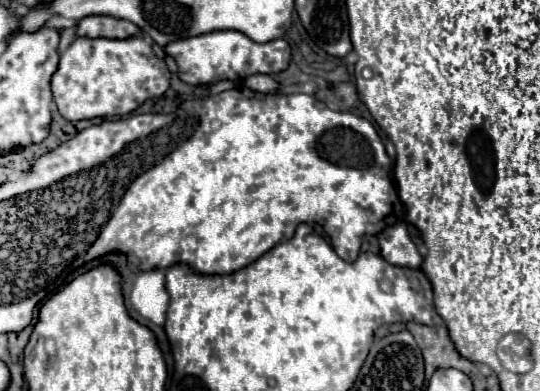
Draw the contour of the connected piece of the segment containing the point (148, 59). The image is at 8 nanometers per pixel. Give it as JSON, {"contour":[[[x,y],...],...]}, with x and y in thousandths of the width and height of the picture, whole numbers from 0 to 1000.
{"contour":[[[261,79],[235,100],[143,95],[113,141],[94,202],[98,253],[124,309],[172,299],[220,299],[250,284],[272,248],[298,248],[313,228],[317,187],[283,136],[283,105]]]}

